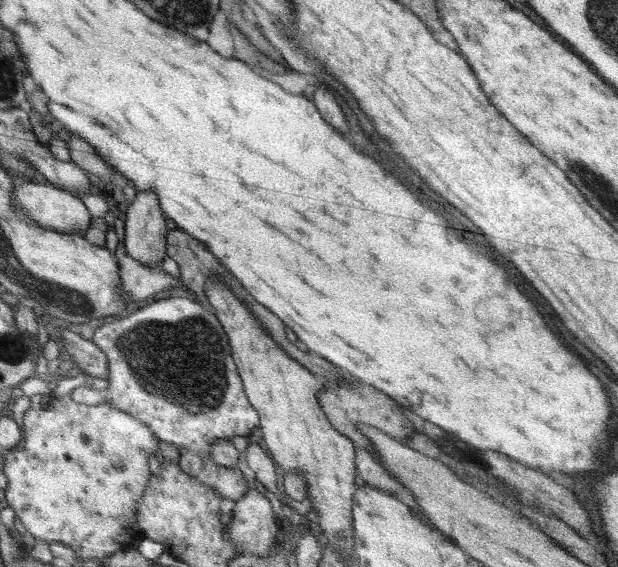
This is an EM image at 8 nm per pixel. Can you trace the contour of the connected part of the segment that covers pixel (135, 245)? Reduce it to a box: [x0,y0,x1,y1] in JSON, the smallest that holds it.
[124,190,169,267]

